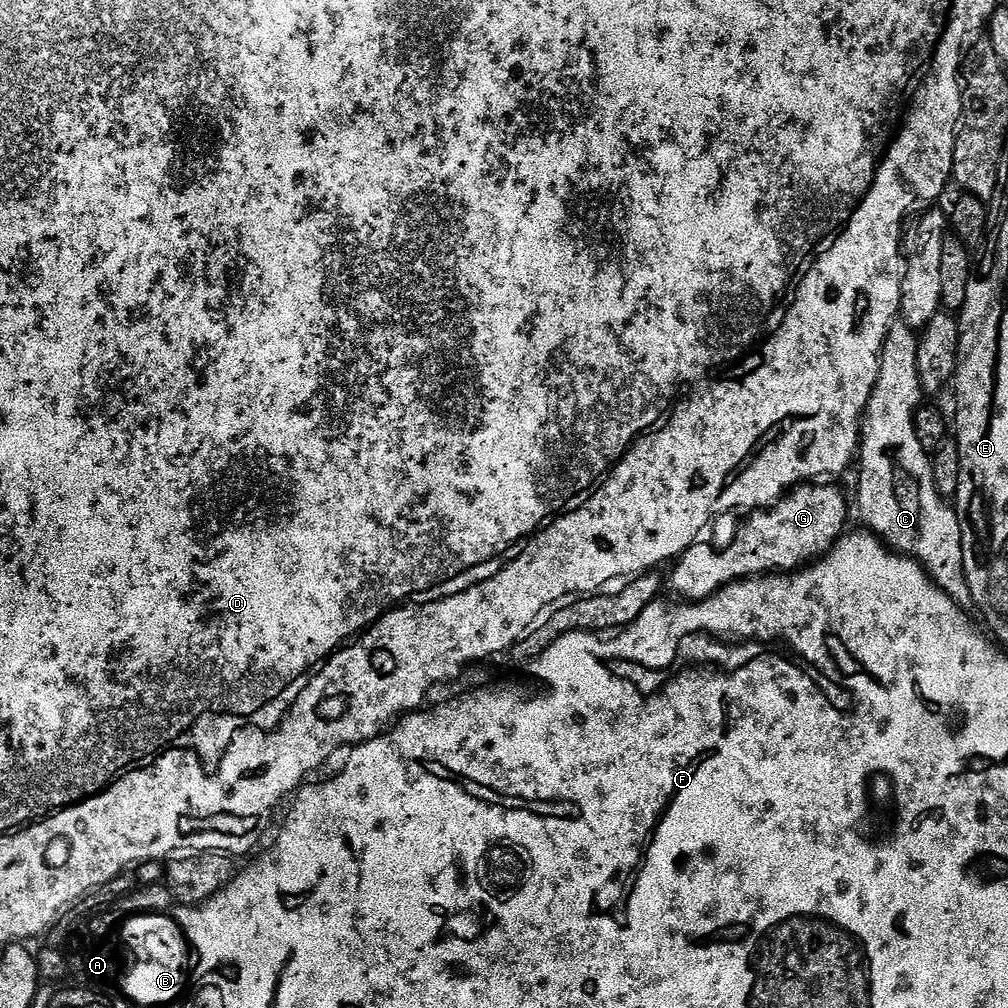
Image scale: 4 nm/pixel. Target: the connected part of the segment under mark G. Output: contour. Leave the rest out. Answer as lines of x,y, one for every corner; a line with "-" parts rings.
835,483
798,484
767,508
749,511
748,521
741,526
732,544
721,552
705,542
683,549
682,555
671,565
672,577
669,580
667,577
667,587
669,584
680,595
677,597
695,602
705,600
735,580
794,572
813,563
836,545
848,520
848,504
832,484

